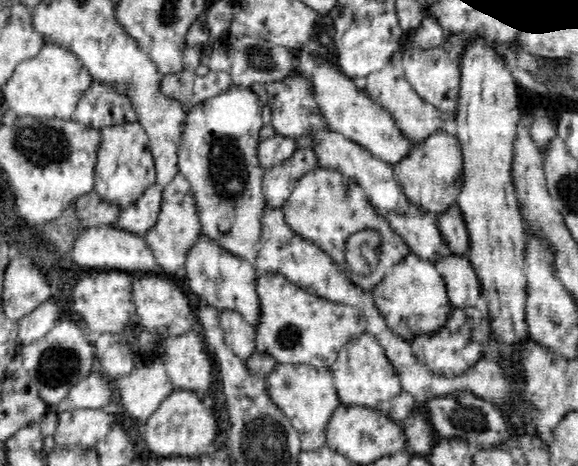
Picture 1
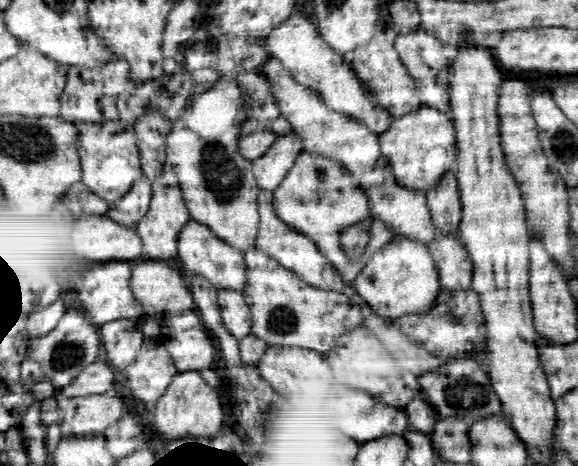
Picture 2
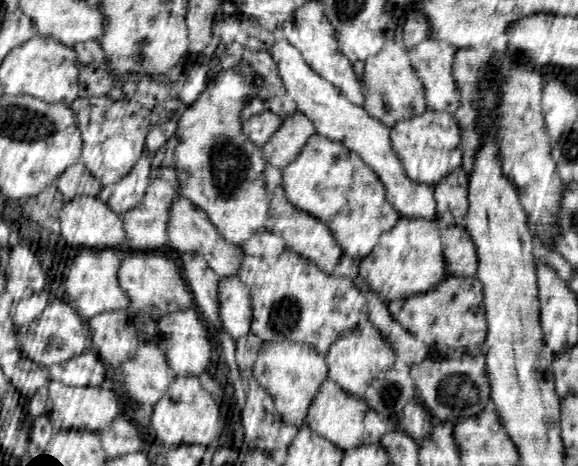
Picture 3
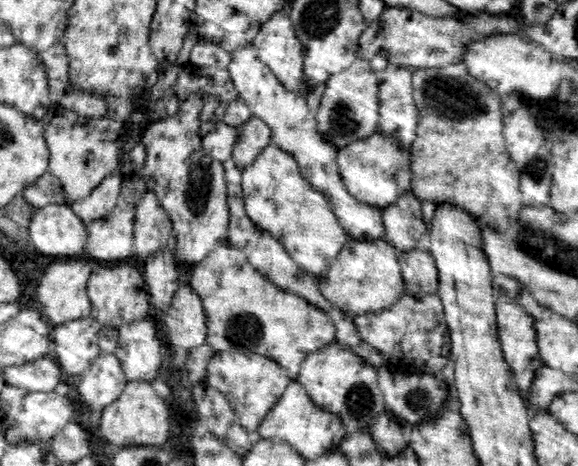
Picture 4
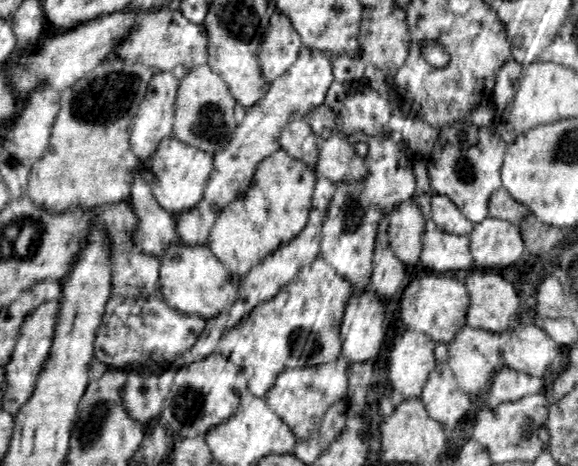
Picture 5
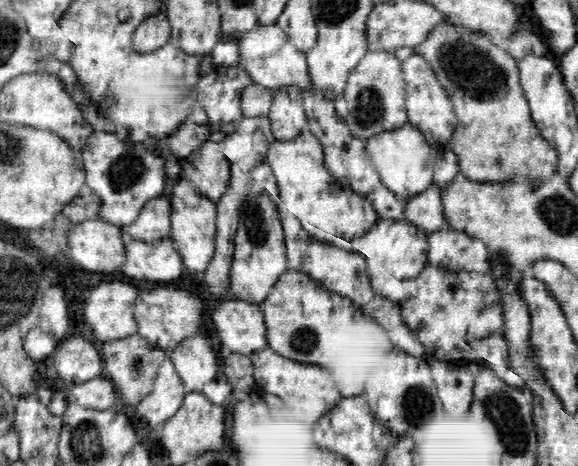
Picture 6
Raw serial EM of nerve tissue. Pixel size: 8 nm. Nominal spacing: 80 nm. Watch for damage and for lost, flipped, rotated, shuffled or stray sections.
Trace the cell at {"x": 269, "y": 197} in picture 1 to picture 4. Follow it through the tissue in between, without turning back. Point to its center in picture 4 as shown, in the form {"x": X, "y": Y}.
{"x": 254, "y": 137}

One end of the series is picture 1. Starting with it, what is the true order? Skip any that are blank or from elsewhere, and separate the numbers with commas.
1, 2, 3, 4, 5, 6

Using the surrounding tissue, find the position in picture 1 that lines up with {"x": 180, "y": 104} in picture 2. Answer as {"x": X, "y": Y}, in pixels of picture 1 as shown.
{"x": 196, "y": 108}

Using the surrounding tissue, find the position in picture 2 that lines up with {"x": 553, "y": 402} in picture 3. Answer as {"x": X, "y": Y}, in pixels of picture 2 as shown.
{"x": 554, "y": 400}

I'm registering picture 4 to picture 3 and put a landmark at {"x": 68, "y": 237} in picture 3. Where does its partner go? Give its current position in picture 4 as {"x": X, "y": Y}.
{"x": 44, "y": 245}

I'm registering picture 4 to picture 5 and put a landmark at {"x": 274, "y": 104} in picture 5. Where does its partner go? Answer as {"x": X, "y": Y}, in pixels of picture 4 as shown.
{"x": 278, "y": 97}

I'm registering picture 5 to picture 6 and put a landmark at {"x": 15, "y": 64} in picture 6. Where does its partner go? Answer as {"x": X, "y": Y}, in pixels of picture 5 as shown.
{"x": 577, "y": 59}

